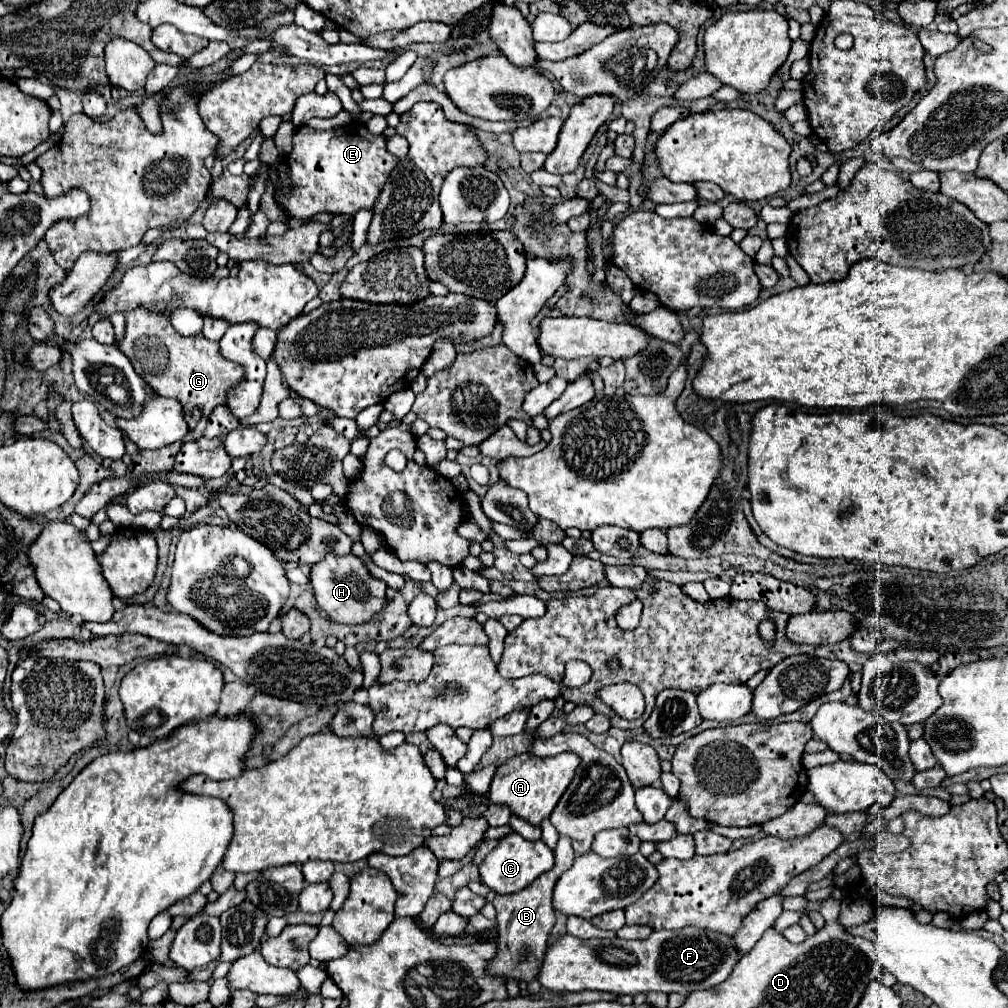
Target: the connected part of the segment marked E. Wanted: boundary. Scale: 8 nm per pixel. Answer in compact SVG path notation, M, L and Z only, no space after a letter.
M351 122L327 132L299 126L293 136L293 150L285 158L295 188L279 200L279 206L289 218L301 220L319 212L353 216L361 208L373 208L397 162L399 160L385 150L385 136L373 136L363 122Z

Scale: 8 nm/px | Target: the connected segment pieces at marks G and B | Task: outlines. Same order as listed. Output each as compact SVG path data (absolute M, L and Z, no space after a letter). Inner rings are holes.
M137 308L127 314L125 338L119 350L133 362L133 368L141 378L161 396L181 402L185 416L191 416L193 408L201 408L203 416L225 402L225 392L243 378L243 368L235 362L221 358L219 342L209 342L201 334L185 338L169 324L167 318Z
M559 836L557 848L555 848L555 866L541 874L539 878L533 880L531 886L527 886L521 892L509 894L509 896L495 896L493 906L497 910L497 930L499 930L499 952L497 958L491 962L489 972L493 974L501 974L505 978L517 978L517 980L537 980L537 974L541 972L541 962L547 950L547 936L551 932L551 928L555 926L555 912L551 906L551 896L553 896L553 886L557 882L557 878L571 868L573 864L573 848L569 838ZM523 950L531 950L531 954L527 954L527 958L523 956Z

